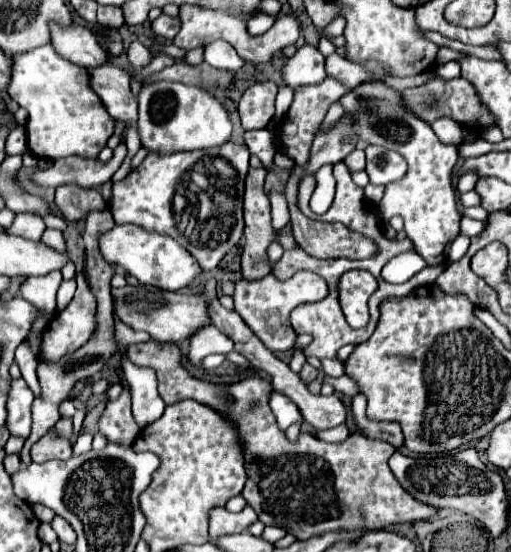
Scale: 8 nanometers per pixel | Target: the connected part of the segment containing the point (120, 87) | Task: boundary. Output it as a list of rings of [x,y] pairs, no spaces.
[[[104,64],[90,70],[90,84],[104,102],[114,120],[124,120],[128,125],[126,146],[128,154],[112,177],[113,182],[123,180],[132,170],[131,160],[140,149],[138,136],[138,98],[130,90],[130,76],[118,66]]]

